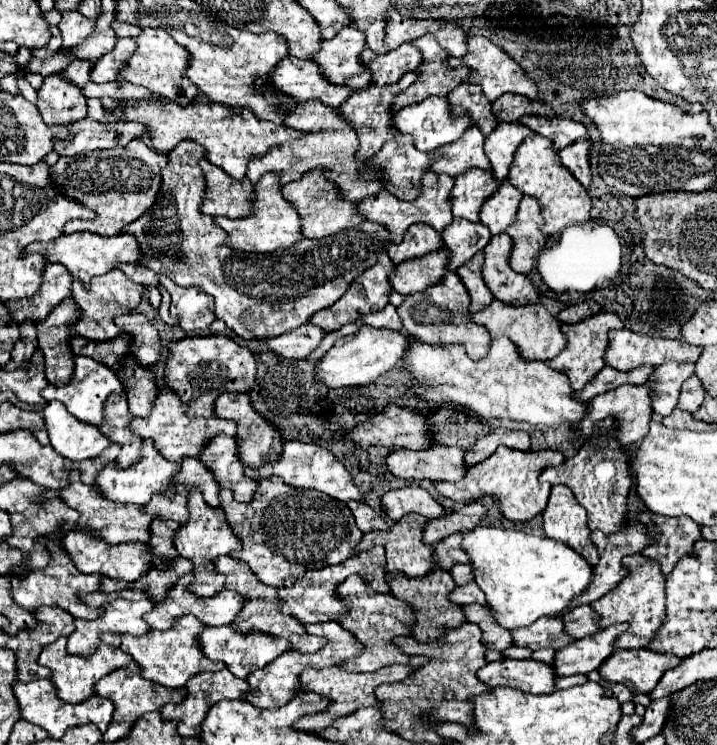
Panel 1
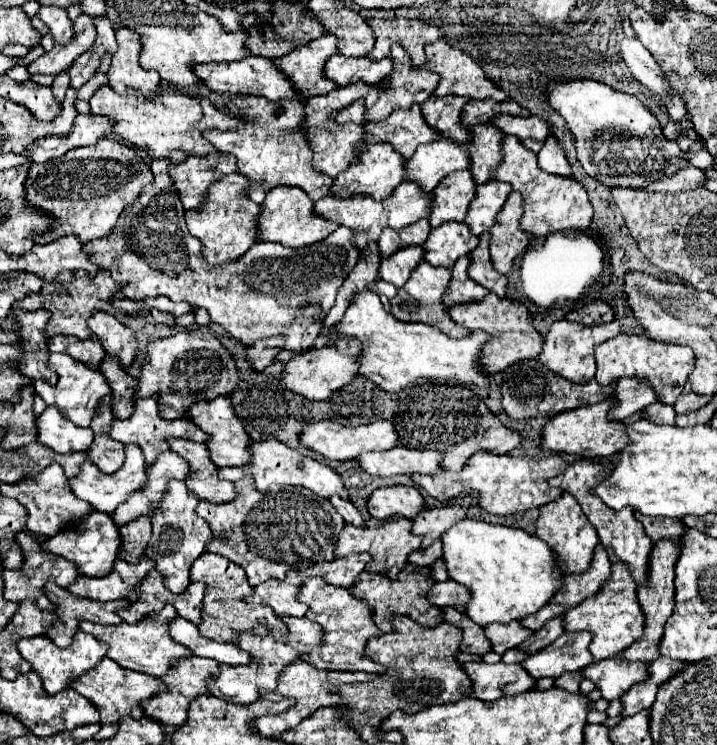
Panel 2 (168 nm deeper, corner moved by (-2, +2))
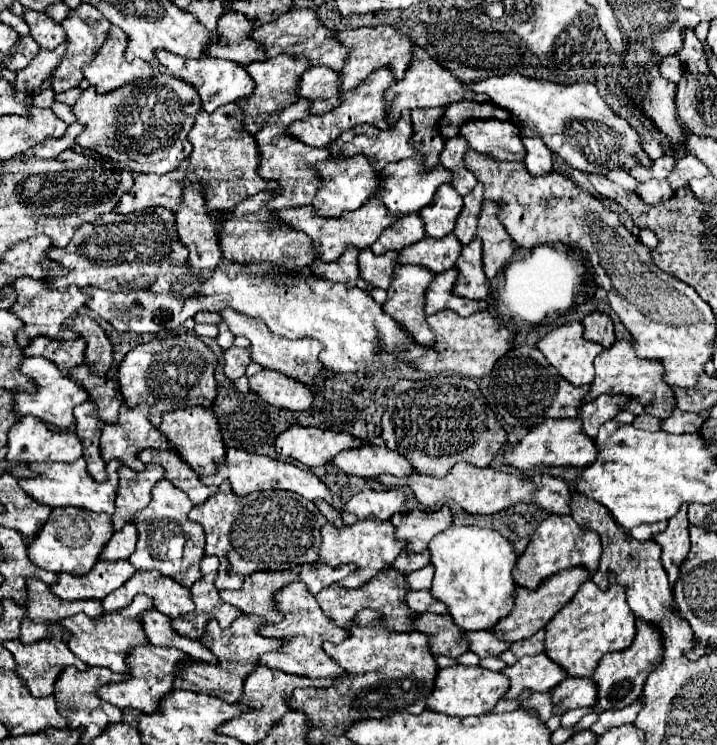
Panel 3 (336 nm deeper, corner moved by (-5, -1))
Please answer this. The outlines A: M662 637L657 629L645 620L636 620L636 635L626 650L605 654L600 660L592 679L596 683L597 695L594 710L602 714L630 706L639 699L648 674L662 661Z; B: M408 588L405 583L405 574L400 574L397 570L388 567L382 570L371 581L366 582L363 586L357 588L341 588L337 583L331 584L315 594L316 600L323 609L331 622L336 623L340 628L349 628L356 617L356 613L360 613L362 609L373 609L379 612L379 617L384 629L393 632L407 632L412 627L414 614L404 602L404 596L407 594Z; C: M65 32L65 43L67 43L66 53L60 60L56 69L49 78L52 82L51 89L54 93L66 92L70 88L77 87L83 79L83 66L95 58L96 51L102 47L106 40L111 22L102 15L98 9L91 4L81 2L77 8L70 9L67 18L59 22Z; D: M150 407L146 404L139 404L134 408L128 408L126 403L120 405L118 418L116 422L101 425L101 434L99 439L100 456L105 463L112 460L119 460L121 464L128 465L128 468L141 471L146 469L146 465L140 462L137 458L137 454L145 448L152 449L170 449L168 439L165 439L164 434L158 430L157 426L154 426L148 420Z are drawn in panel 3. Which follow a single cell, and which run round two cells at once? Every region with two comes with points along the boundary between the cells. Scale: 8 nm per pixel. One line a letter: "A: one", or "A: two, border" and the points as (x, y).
A: one
B: one
C: one
D: one

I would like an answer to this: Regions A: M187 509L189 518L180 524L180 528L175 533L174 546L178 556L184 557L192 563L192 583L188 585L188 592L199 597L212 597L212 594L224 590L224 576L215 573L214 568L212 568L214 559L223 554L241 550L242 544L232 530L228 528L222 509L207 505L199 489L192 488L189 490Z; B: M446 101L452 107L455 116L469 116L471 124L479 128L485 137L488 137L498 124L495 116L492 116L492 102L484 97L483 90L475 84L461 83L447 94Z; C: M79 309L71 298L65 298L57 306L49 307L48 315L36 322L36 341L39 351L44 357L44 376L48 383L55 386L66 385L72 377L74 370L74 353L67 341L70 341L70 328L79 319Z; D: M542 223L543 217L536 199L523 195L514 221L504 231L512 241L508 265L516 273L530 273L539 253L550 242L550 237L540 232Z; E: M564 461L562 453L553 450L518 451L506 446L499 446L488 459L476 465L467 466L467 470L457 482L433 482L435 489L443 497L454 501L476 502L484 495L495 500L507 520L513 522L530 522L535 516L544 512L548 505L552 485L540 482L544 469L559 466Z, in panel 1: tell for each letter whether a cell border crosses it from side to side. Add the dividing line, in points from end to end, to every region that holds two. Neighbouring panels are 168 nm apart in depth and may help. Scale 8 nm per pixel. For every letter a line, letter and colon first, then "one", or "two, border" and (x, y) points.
A: one
B: one
C: one
D: one
E: one

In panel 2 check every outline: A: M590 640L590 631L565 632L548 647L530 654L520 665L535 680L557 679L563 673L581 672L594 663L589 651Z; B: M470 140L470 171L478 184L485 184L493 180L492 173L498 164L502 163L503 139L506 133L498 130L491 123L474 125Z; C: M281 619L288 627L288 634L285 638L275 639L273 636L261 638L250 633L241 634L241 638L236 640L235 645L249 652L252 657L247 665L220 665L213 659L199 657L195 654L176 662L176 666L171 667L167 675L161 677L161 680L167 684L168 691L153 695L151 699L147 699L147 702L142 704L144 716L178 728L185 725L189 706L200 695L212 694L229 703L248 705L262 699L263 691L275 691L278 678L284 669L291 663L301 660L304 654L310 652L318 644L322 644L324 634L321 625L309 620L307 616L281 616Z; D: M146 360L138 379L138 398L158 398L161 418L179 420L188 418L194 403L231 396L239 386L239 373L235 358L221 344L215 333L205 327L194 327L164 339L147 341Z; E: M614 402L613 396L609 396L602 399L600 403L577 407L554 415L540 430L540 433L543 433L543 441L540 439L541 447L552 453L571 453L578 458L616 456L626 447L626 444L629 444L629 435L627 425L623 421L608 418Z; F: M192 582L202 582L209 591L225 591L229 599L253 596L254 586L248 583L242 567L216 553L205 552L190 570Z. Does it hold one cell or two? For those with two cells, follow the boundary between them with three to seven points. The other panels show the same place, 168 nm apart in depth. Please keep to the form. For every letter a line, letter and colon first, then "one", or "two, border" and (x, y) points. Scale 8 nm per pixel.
A: one
B: one
C: two, border (221, 665), (217, 671), (217, 676), (207, 684), (210, 693)
D: one
E: one
F: one

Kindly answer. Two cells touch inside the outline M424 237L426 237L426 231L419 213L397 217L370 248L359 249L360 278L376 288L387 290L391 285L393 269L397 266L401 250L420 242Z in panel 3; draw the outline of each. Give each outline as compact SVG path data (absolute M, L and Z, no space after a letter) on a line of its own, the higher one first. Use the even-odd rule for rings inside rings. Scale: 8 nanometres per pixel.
M419 213L406 214L397 217L396 221L372 243L370 250L377 255L389 251L400 253L406 246L420 242L424 237L426 231Z
M370 248L359 249L358 267L360 278L376 288L387 288L391 285L393 269L397 266L399 253L396 251L374 254Z

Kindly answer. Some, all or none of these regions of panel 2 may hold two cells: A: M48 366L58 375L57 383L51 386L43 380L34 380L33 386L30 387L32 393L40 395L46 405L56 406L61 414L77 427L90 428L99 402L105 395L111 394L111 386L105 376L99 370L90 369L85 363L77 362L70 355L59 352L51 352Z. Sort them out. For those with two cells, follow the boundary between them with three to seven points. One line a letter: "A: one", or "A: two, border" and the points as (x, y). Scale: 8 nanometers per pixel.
A: one

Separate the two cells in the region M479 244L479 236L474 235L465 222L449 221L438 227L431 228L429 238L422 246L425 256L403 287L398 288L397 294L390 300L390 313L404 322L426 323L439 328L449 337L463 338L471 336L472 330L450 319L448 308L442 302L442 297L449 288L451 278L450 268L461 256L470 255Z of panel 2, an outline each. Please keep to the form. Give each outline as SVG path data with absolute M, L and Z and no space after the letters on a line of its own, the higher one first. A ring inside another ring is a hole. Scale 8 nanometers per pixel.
M449 221L438 227L431 228L429 238L422 246L425 256L424 260L435 267L452 268L461 256L470 255L479 244L479 236L474 235L465 222Z
M423 260L412 271L407 283L398 288L397 294L390 300L390 313L400 321L426 323L426 325L437 327L449 337L463 338L471 336L472 330L450 319L448 308L442 302L442 297L449 288L450 278L450 268L435 267Z

